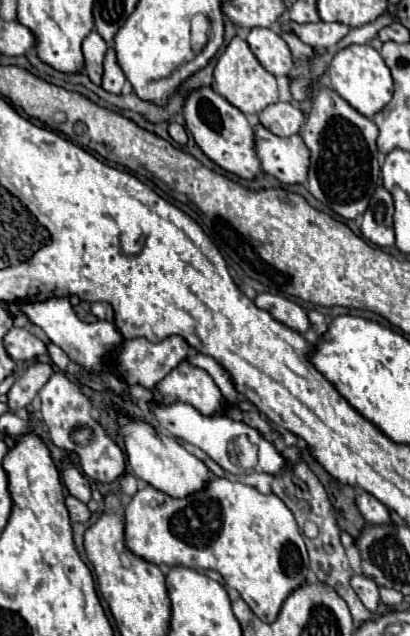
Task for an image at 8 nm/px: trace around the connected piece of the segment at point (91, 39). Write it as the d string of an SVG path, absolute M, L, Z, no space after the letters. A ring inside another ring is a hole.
M92 31L82 43L82 53L84 53L84 61L86 61L86 75L90 77L90 81L94 85L100 85L100 81L102 81L106 51L108 51L108 45L104 43L104 39L96 31Z

